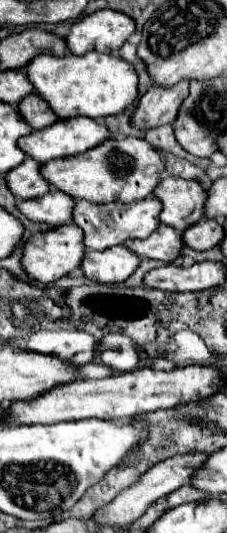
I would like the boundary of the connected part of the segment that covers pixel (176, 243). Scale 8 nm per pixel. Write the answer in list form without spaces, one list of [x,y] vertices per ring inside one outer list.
[[[160,224],[148,238],[144,238],[144,240],[136,238],[136,242],[126,242],[124,246],[128,250],[132,250],[134,254],[138,254],[140,258],[146,256],[146,258],[154,258],[154,260],[160,260],[166,264],[174,262],[184,248],[182,236],[166,224]]]

